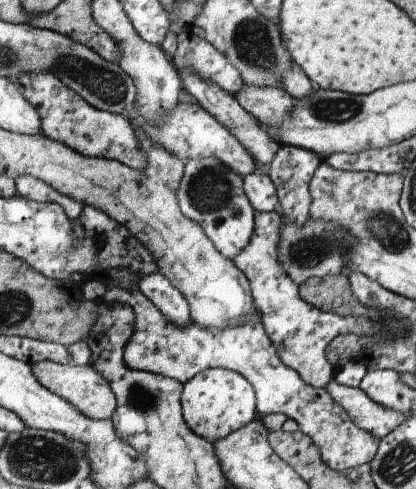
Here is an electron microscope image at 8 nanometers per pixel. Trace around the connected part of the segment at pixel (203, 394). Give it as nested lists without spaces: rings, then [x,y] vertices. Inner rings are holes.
[[[223,367],[208,368],[191,377],[182,390],[182,415],[195,434],[211,442],[225,438],[255,418],[254,385],[237,371]]]

